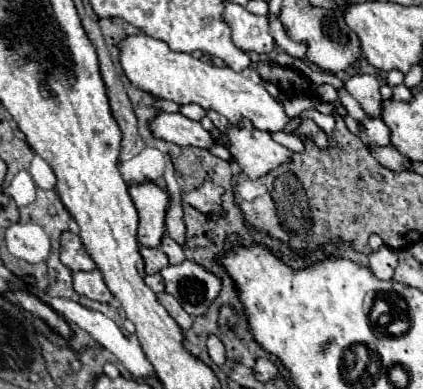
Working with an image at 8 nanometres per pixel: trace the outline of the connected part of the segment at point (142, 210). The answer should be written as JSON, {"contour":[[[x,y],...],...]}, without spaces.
{"contour":[[[155,180],[129,184],[129,194],[139,212],[137,238],[147,248],[157,248],[165,236],[165,214],[169,208],[169,194]]]}

